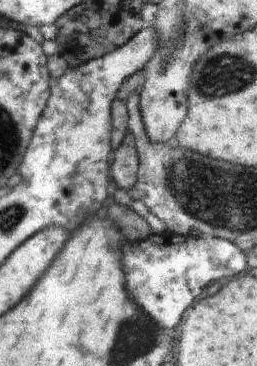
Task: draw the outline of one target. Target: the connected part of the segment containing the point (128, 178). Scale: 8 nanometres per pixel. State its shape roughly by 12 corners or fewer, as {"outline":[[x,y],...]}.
{"outline":[[127,131],[112,151],[110,173],[118,189],[138,181],[139,155]]}

